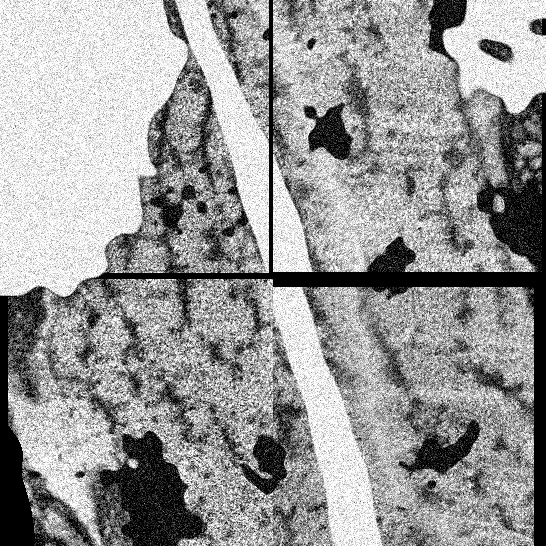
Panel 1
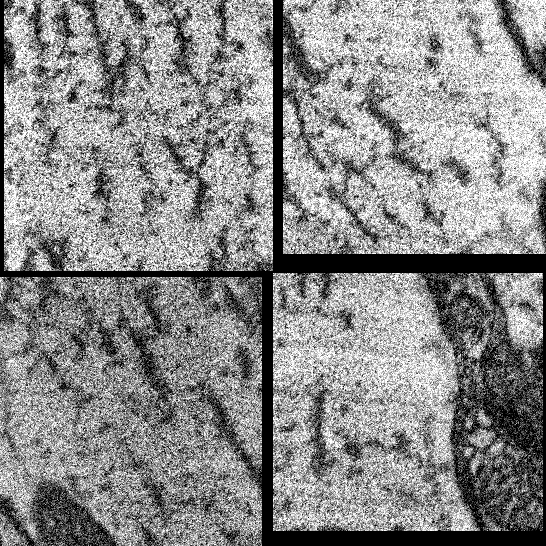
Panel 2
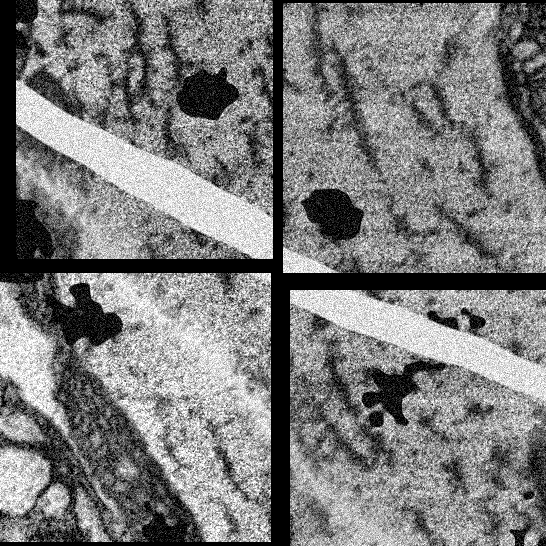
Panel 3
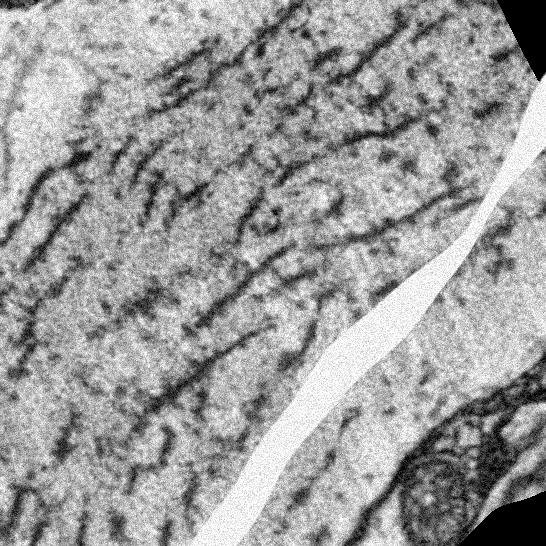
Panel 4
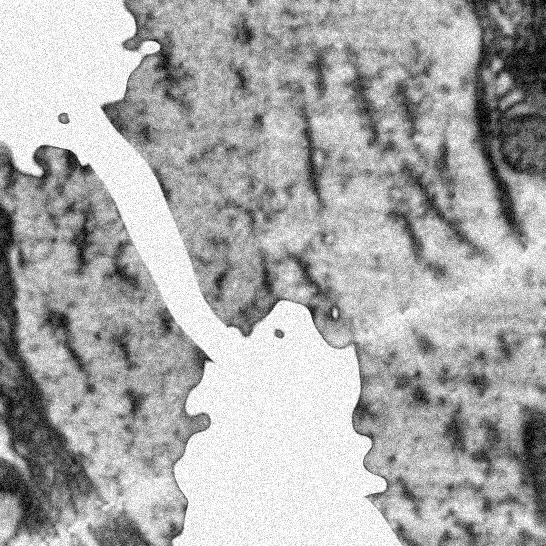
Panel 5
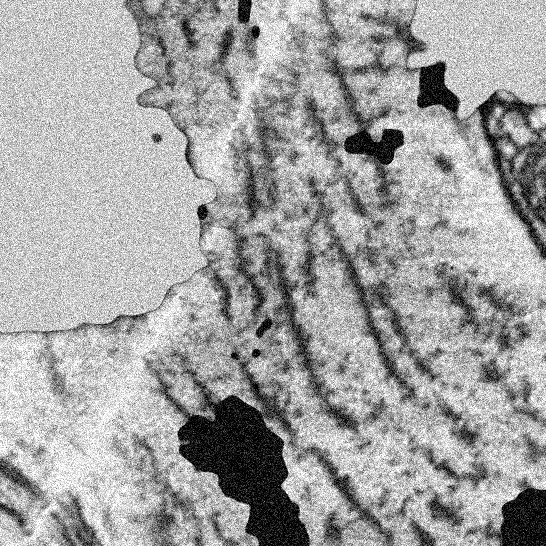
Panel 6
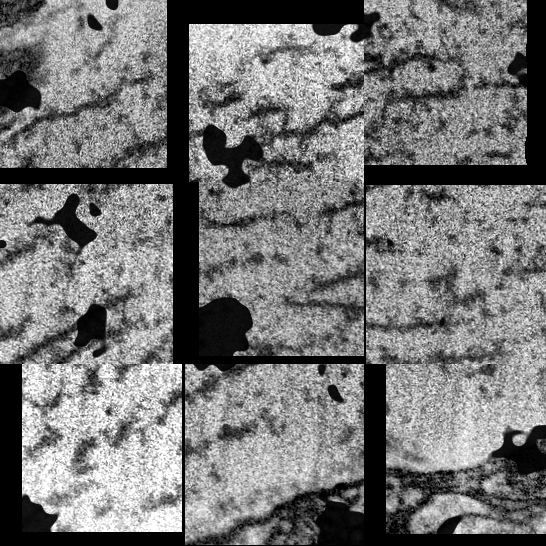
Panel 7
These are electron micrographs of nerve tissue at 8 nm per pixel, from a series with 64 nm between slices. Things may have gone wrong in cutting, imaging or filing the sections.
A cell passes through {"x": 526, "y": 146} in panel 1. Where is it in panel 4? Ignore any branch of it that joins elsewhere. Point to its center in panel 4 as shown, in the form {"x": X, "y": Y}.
{"x": 466, "y": 437}

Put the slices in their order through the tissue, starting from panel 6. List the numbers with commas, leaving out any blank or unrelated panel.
6, 7, 4, 2, 1, 3, 5

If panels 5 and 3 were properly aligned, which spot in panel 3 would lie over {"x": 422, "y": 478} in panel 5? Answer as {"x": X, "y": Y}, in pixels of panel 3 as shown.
{"x": 420, "y": 491}

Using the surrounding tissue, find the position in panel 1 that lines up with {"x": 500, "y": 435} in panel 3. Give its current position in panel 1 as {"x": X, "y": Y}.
{"x": 496, "y": 498}

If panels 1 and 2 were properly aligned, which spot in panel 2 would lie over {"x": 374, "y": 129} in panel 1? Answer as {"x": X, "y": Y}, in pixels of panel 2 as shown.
{"x": 325, "y": 405}

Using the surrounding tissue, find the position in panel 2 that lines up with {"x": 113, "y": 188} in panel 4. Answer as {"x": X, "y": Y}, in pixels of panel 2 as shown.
{"x": 94, "y": 346}

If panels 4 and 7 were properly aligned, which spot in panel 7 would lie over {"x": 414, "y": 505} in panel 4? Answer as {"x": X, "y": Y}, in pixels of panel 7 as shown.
{"x": 287, "y": 539}

